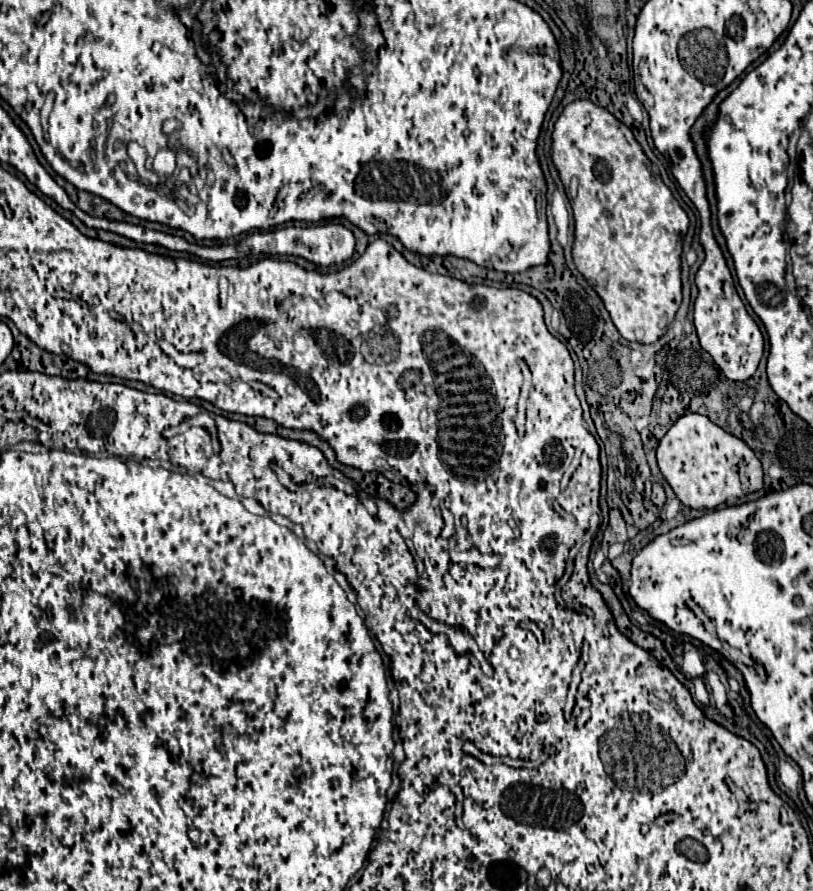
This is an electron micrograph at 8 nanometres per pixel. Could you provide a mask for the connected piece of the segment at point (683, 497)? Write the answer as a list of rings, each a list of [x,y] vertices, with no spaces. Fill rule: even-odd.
[[[685,414],[679,418],[661,438],[657,458],[677,498],[693,510],[715,510],[729,498],[741,498],[747,492],[763,488],[763,468],[753,450],[701,414]]]

